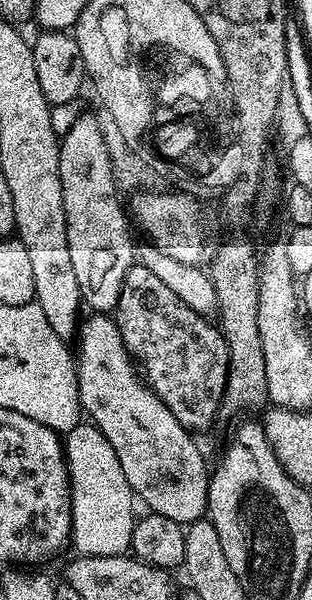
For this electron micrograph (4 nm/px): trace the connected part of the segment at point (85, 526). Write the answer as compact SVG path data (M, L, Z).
M80 423L65 434L63 452L67 455L67 470L71 476L70 544L73 549L75 545L74 552L85 557L118 557L126 554L131 547L131 536L137 520L137 498L131 492L129 479L125 479L125 471L121 471L121 459L117 459L113 443L105 439L105 435L96 425Z

